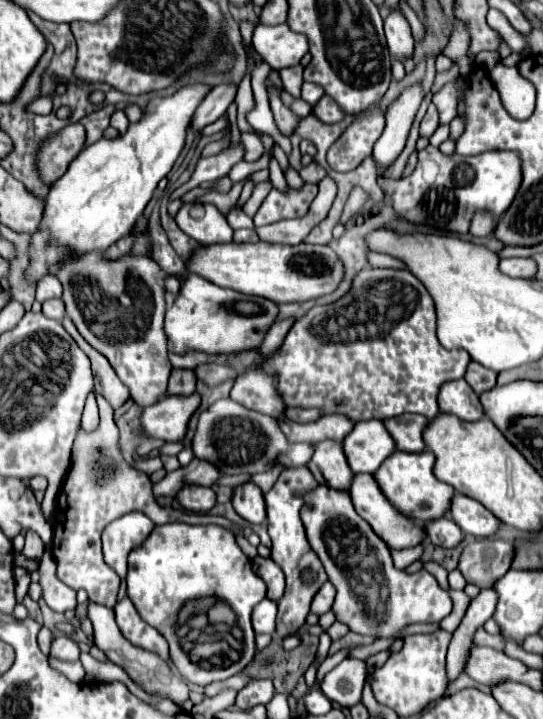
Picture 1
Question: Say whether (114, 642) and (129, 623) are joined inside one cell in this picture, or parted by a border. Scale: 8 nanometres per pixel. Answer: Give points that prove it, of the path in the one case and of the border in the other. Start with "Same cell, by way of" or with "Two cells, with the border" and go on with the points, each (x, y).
Two cells, with the border (114, 609), (116, 622), (125, 639), (128, 639), (134, 646), (139, 646), (148, 652), (155, 652), (162, 660), (170, 663)

